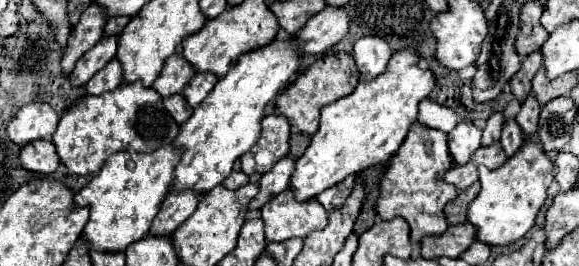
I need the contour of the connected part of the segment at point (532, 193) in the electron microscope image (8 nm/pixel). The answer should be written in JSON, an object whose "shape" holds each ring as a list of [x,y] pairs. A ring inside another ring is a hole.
{"shape":[[[515,118],[505,120],[499,142],[505,154],[511,158],[501,168],[495,168],[495,170],[479,168],[481,192],[475,196],[475,200],[469,204],[469,210],[467,210],[469,222],[479,228],[477,240],[483,240],[491,246],[511,244],[533,228],[537,212],[545,204],[547,188],[553,182],[553,168],[555,168],[555,164],[547,158],[539,142],[533,142],[533,140],[525,142],[521,126],[517,124]]]}

